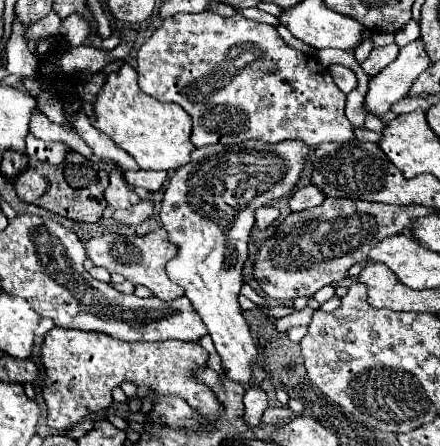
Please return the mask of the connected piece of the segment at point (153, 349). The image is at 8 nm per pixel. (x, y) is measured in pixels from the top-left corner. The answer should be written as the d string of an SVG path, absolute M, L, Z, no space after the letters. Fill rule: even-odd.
M53 327L41 345L43 365L43 399L49 409L49 427L67 429L93 413L109 409L113 403L111 389L121 381L133 381L137 387L155 389L159 395L179 395L189 401L201 415L215 419L221 405L209 387L195 383L193 373L207 363L207 351L199 343L185 341L119 341L105 333L87 333Z

